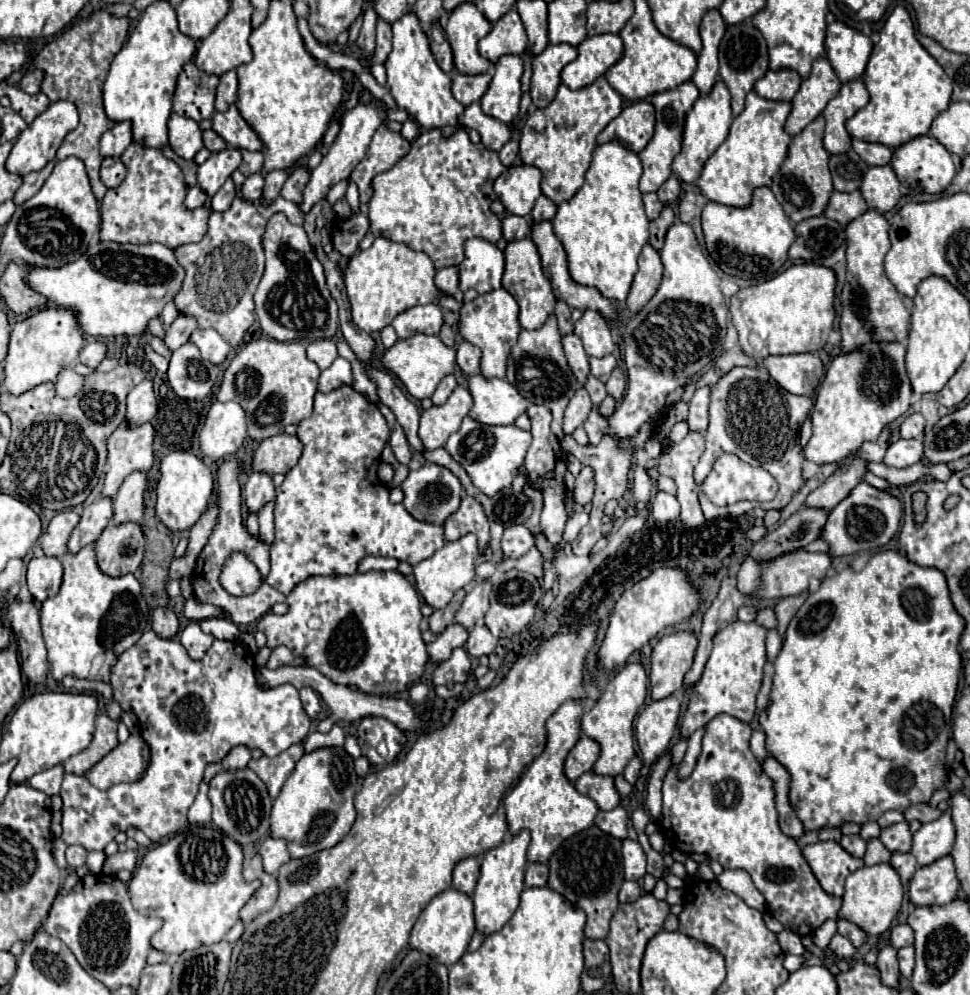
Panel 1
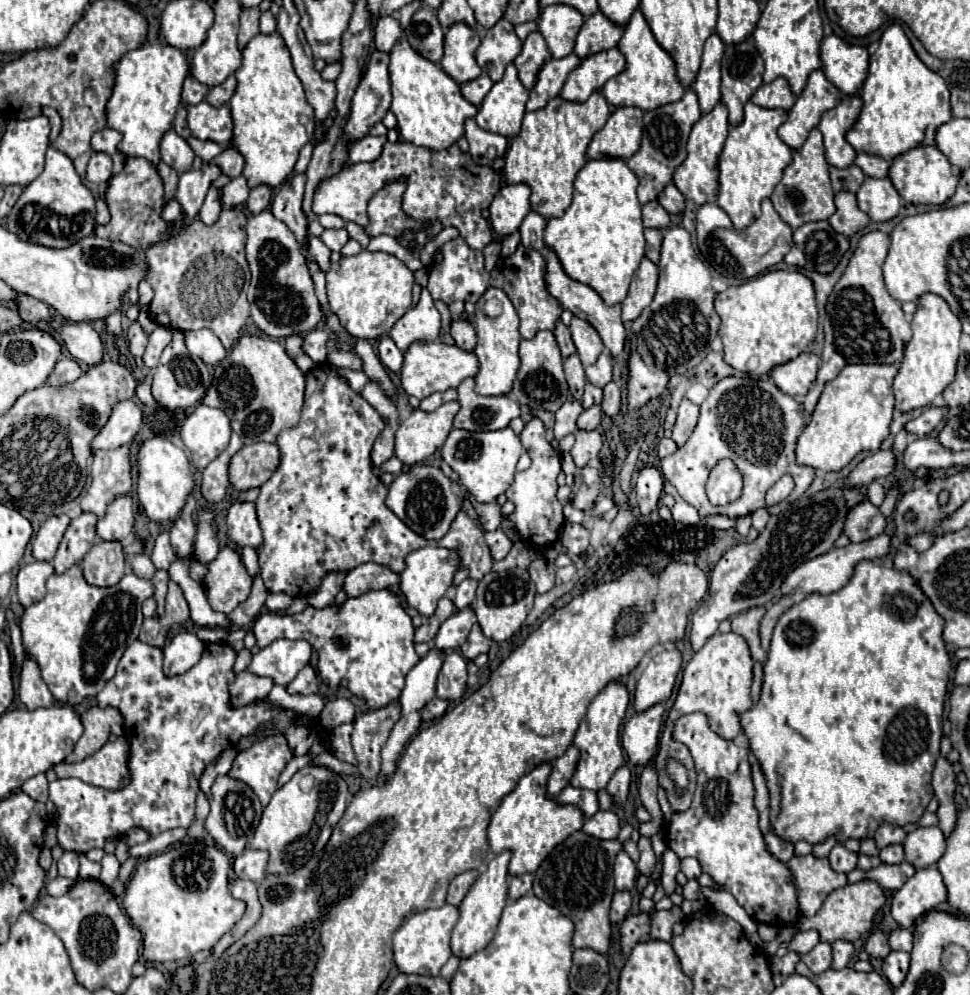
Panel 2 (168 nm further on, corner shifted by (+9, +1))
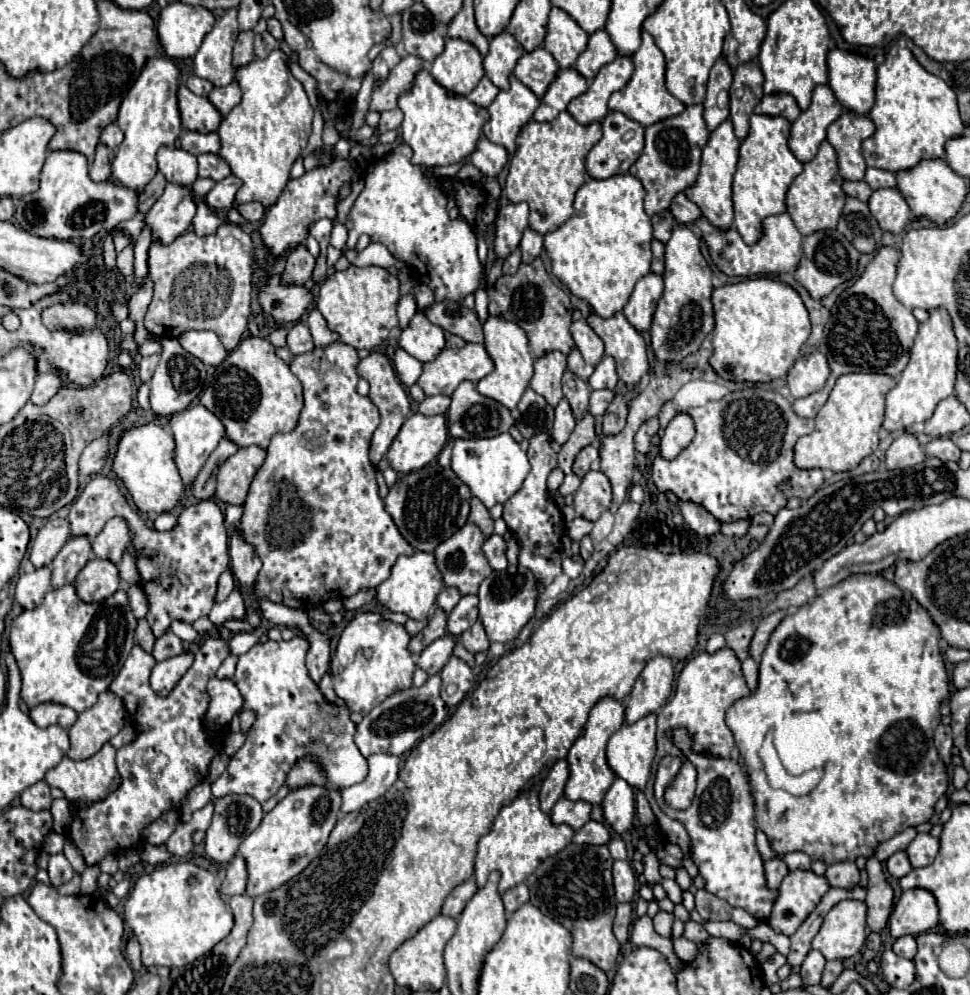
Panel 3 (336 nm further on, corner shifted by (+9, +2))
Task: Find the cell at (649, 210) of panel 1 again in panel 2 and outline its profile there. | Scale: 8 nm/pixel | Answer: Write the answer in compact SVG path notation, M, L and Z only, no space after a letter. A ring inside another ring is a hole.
M658 201L646 203L642 207L642 219L644 219L644 225L650 227L650 229L662 229L664 231L670 225L670 217L668 217L666 209Z

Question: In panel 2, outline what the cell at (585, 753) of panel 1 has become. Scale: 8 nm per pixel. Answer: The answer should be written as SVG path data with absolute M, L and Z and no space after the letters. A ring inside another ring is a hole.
M570 745L568 751L554 761L554 767L552 767L552 773L548 779L548 791L546 791L548 799L556 799L558 793L570 783L578 757L580 757L580 751L574 745Z

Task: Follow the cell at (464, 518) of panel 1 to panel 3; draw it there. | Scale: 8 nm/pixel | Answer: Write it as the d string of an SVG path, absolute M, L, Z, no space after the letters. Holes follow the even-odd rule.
M466 522L456 534L452 534L452 538L444 540L436 550L436 564L438 570L444 576L444 582L448 586L456 586L462 594L476 594L480 582L492 572L492 568L488 566L488 560L482 554L482 544L484 544L484 534L480 532L480 528L472 522Z

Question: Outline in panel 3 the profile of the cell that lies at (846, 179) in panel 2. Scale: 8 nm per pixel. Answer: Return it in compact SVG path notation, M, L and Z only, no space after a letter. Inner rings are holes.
M846 180L846 182L842 182L842 190L848 196L854 196L854 198L858 198L862 202L866 202L870 198L870 194L872 194L872 188L864 180L860 180L860 182L848 182Z

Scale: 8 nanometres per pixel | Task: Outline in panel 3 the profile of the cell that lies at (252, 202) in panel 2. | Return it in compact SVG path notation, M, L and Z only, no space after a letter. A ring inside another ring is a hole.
M246 202L246 204L240 204L238 210L240 210L240 214L242 214L248 222L258 222L258 220L264 216L264 212L266 212L266 208L264 208L260 202Z

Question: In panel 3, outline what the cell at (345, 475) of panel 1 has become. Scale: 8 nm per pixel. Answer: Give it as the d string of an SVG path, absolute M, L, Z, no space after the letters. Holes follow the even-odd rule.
M342 342L330 344L326 348L314 348L312 352L296 356L294 362L290 364L292 372L300 378L300 382L304 386L304 408L300 412L298 426L292 432L276 434L272 438L272 442L268 446L268 456L266 456L262 468L258 470L258 474L256 474L252 486L250 486L248 498L244 502L244 516L240 520L240 528L244 532L246 542L250 542L254 546L256 554L262 560L262 570L258 574L258 586L256 586L256 596L258 598L268 598L272 602L282 602L282 604L286 604L290 608L302 608L302 610L308 612L308 610L324 604L330 598L348 598L348 596L364 590L364 588L380 586L388 578L388 574L390 574L390 570L392 570L392 566L394 566L398 556L402 556L402 554L412 556L416 552L408 544L408 540L396 530L396 524L392 522L392 516L384 510L384 500L378 494L378 484L376 484L376 478L374 478L376 470L374 470L374 466L368 460L368 448L370 448L372 434L374 434L376 426L380 424L380 414L378 414L378 408L370 402L370 398L360 396L356 392L356 382L358 382L356 364L358 364L358 352L352 346L342 344Z

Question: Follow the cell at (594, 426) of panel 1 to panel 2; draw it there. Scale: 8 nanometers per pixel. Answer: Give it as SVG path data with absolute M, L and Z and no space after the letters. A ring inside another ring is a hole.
M576 431L576 443L570 451L576 467L586 467L594 459L598 459L602 449L602 435L598 431Z

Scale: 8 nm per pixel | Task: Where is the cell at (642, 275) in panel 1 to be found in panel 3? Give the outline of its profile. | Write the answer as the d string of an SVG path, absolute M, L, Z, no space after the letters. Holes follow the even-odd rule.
M648 272L646 276L642 276L636 286L634 292L628 300L628 304L624 306L624 316L626 320L636 328L636 330L648 330L654 310L656 310L656 302L662 296L662 276Z

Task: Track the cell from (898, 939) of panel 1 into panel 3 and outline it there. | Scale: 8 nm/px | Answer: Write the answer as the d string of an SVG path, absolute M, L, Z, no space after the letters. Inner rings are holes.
M900 936L900 938L896 938L894 944L892 944L892 950L898 956L904 956L904 958L912 960L916 956L916 940L914 940L914 936Z

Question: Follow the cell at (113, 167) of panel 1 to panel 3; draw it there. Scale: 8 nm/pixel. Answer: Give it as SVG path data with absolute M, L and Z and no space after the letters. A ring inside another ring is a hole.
M98 144L96 158L90 166L90 178L94 182L106 182L112 176L112 160L114 160L114 150L104 144Z

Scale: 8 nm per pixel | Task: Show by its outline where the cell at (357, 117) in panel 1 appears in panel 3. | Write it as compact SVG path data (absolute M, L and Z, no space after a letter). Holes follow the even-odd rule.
M404 56L386 78L374 80L372 100L370 100L370 112L386 112L390 108L396 108L396 100L400 94L404 94L416 76L416 72L422 68L422 60L416 56Z

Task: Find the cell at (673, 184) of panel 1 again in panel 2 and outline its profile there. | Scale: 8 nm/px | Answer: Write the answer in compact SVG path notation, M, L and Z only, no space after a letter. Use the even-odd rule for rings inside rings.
M668 185L664 191L662 191L662 195L660 195L660 199L658 199L658 203L668 211L668 213L672 213L672 215L680 215L682 211L684 211L684 195L676 189L676 185Z

